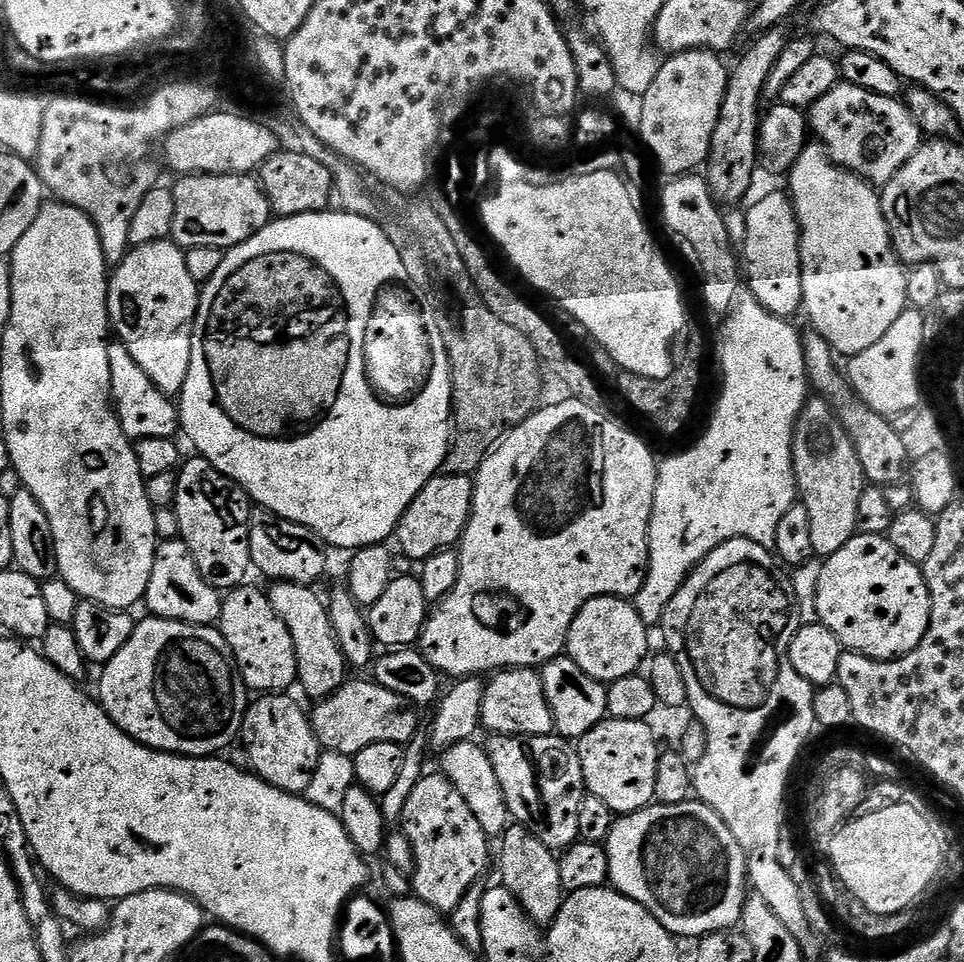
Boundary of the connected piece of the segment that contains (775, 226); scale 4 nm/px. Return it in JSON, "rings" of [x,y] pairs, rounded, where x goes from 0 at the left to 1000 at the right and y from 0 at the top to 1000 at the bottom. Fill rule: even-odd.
{"rings":[[[816,199],[801,200],[793,204],[776,220],[772,229],[772,262],[770,258],[770,283],[774,288],[774,299],[777,299],[779,311],[784,312],[801,328],[822,331],[825,324],[831,323],[832,281],[830,280],[830,232],[822,213],[821,203]]]}

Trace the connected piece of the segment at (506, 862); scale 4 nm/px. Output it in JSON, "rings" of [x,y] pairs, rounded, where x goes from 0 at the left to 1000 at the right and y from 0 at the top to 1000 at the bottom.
{"rings":[[[528,859],[523,862],[519,877],[519,915],[518,918],[526,923],[533,932],[536,941],[544,944],[547,955],[572,957],[580,948],[583,939],[581,922],[581,902],[574,883],[567,881],[557,869],[553,869],[543,859]]]}

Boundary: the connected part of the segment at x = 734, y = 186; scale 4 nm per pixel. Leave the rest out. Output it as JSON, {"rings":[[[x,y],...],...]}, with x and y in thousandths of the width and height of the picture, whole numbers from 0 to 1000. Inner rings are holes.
{"rings":[[[798,31],[787,38],[788,42],[768,62],[768,68],[758,72],[755,80],[755,88],[752,91],[752,102],[748,110],[748,119],[745,123],[744,133],[741,135],[739,146],[739,157],[732,169],[732,186],[734,196],[739,199],[740,205],[748,213],[763,212],[780,195],[780,182],[786,175],[786,142],[788,139],[788,126],[790,124],[790,112],[788,116],[788,102],[794,99],[793,90],[804,65],[814,49],[820,46],[820,40],[813,31]]]}

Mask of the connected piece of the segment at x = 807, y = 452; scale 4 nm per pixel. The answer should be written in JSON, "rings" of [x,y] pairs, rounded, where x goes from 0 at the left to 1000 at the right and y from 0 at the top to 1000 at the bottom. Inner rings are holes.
{"rings":[[[854,414],[839,415],[830,436],[826,438],[826,450],[822,456],[822,483],[826,494],[826,509],[834,525],[836,534],[840,534],[840,563],[848,579],[858,580],[865,577],[884,557],[889,556],[890,522],[898,506],[894,480],[886,468],[886,459],[880,454],[879,447],[872,443],[868,429]]]}

